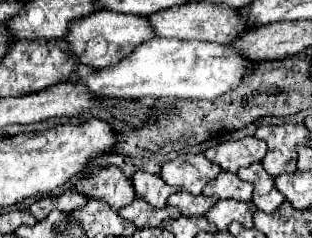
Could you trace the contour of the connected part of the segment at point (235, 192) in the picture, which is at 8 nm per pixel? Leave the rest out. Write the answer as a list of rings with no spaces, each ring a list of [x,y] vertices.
[[[223,171],[223,173],[219,173],[219,177],[215,181],[207,183],[207,187],[203,189],[203,195],[215,195],[219,199],[247,201],[253,195],[253,185],[247,181],[241,181],[235,173]]]

